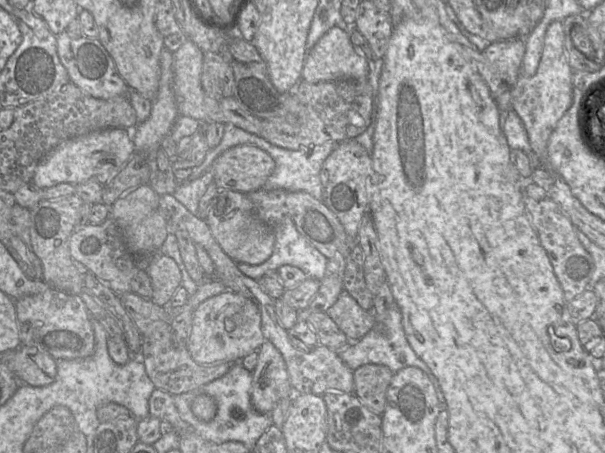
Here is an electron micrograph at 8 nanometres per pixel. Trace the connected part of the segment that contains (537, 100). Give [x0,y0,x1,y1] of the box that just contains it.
[511,21,573,168]

